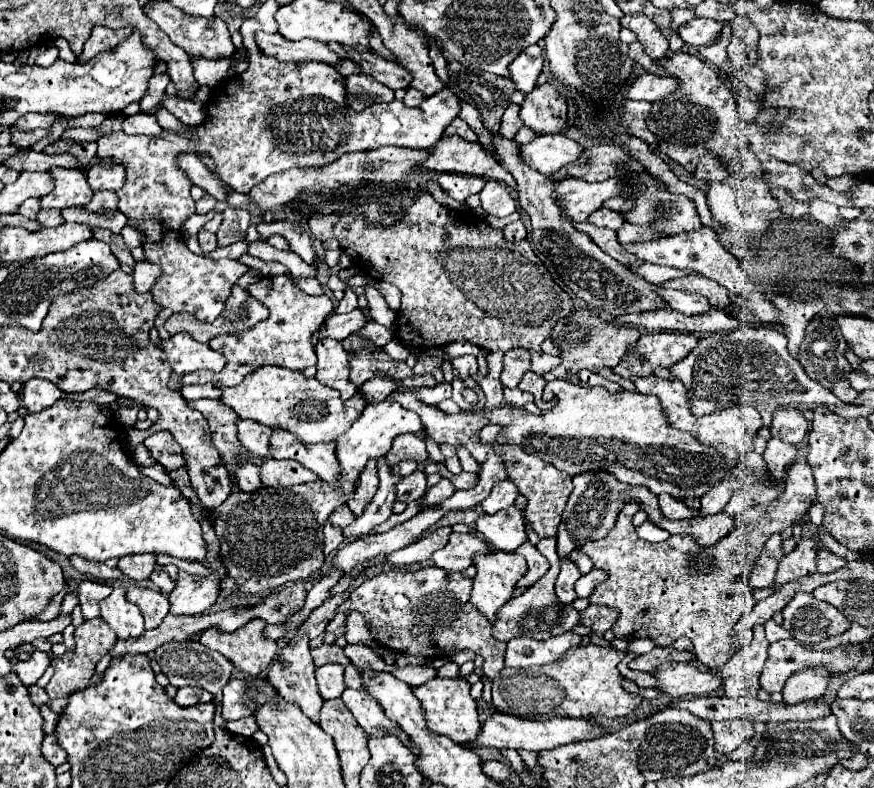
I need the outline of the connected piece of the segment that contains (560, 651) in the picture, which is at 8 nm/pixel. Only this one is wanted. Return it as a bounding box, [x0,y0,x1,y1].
[504,632,582,668]

